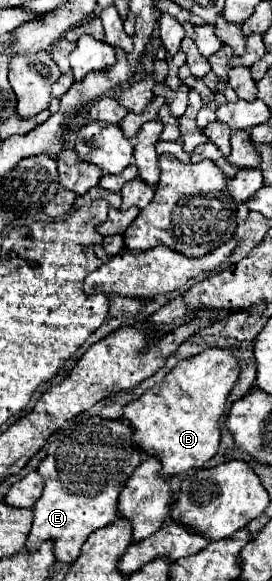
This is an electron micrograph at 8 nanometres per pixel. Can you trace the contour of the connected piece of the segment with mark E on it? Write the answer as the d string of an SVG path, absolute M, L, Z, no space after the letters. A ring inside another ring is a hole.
M100 416L68 420L48 444L48 456L38 464L38 474L44 480L44 492L34 504L34 522L26 540L26 550L36 552L44 540L54 542L54 556L58 562L72 564L80 556L80 546L98 528L112 524L118 518L116 502L130 478L132 470L144 460L144 454L132 442L132 428L122 420L104 420Z

